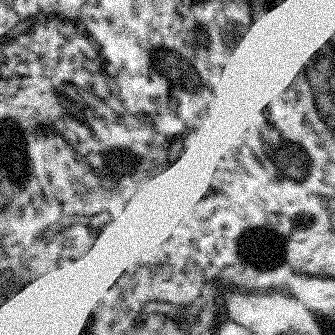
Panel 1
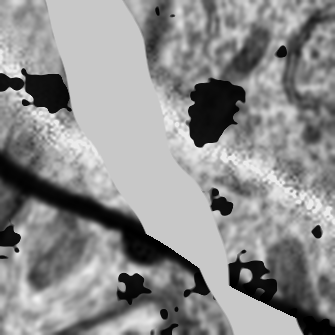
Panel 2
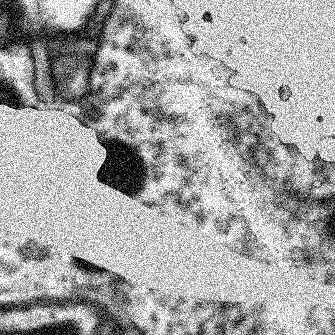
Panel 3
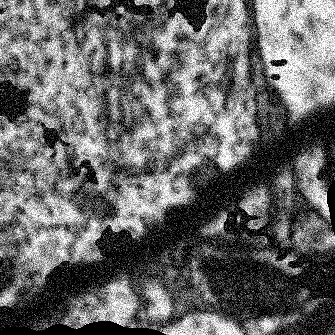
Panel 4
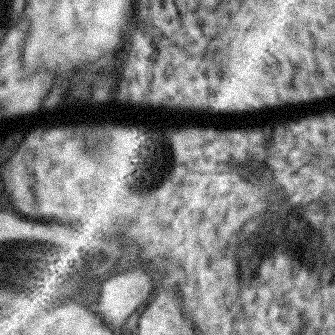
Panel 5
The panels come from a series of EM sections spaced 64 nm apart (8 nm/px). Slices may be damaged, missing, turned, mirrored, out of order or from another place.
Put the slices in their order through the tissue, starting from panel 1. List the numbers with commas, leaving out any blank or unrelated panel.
1, 2, 3, 5, 4

